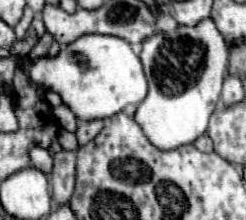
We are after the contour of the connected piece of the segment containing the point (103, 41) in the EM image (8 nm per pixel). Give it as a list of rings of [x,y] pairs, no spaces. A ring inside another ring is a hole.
[[[88,34],[78,38],[76,42],[62,46],[56,58],[40,58],[28,68],[32,80],[40,86],[46,86],[62,96],[62,102],[76,114],[78,120],[98,120],[110,118],[122,112],[128,104],[140,104],[148,92],[148,82],[142,70],[140,58],[132,52],[132,46],[126,40],[118,40],[118,36],[102,36],[102,34]]]

